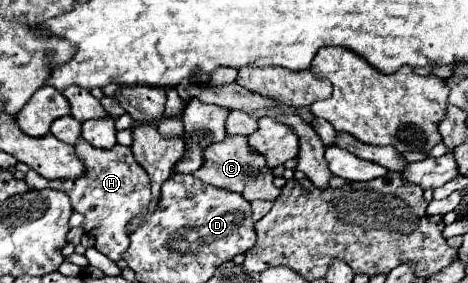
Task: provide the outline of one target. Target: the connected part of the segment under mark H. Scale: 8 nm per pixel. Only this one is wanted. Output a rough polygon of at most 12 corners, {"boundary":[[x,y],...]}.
{"boundary":[[80,137],[84,177],[32,189],[64,191],[94,247],[120,261],[128,223],[148,213],[150,177],[130,147]]}

